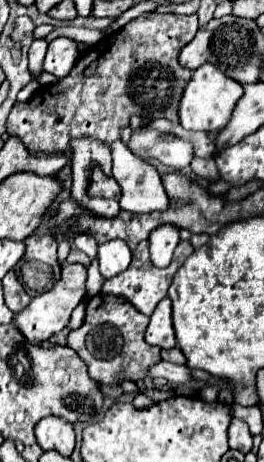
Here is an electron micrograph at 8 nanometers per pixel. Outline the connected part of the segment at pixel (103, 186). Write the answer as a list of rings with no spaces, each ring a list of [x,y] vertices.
[[[93,172],[91,186],[89,186],[87,192],[89,192],[89,196],[119,200],[119,184],[113,178],[103,176],[103,172]]]

